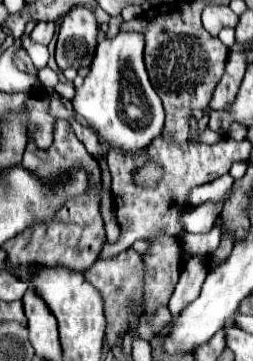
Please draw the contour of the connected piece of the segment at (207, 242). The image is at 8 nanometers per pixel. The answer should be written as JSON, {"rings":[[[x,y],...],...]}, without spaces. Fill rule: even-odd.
{"rings":[[[213,225],[213,229],[209,233],[199,233],[199,235],[191,235],[187,233],[181,241],[183,249],[191,255],[211,255],[221,239],[221,227]]]}

